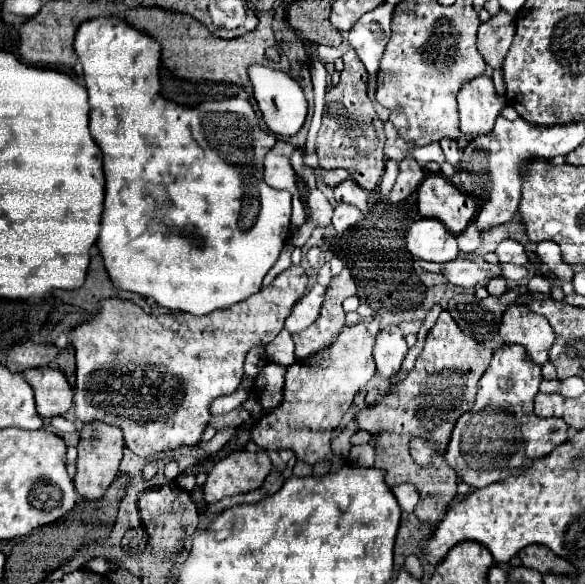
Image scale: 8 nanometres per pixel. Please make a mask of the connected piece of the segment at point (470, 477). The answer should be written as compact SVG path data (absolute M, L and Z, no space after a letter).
M500 345L494 349L492 363L478 383L474 407L456 421L444 451L440 451L440 445L434 441L412 439L412 459L424 469L432 467L434 459L444 459L470 487L486 487L494 481L518 475L518 471L524 471L534 459L548 455L556 445L568 439L568 425L562 421L560 427L532 427L534 397L542 379L542 367L526 357L526 349L520 345Z

